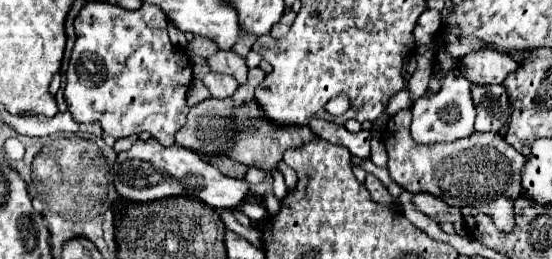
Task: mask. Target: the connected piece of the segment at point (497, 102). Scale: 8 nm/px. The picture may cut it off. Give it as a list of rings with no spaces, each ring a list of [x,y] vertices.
[[[474,84],[472,100],[476,106],[476,130],[500,132],[510,118],[510,102],[506,90],[498,84]]]

